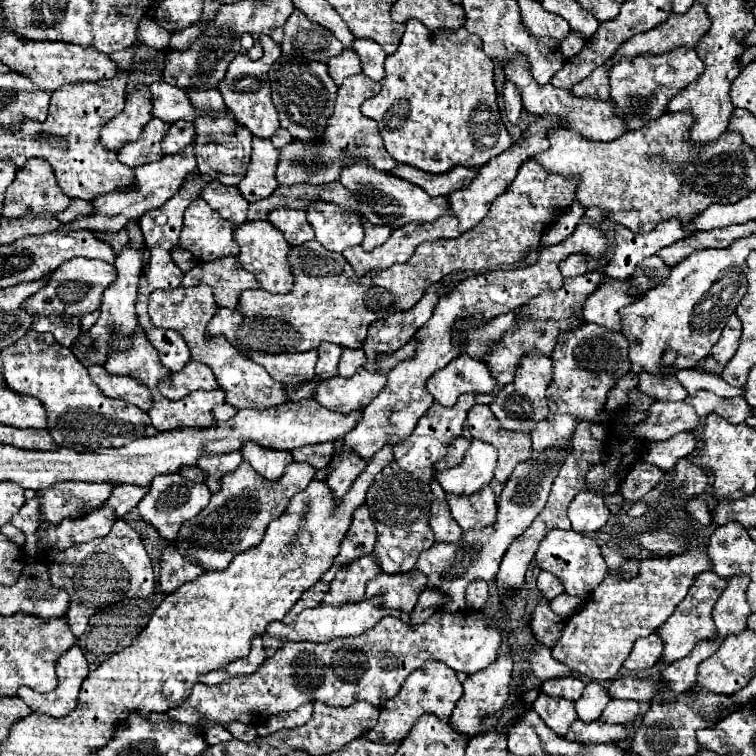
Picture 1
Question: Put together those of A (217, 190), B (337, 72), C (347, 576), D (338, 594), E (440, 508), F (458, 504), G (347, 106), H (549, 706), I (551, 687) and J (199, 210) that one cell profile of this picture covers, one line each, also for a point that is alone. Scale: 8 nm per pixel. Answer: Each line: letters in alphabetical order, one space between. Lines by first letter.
A
B
C D
E
F
G
H
I
J

